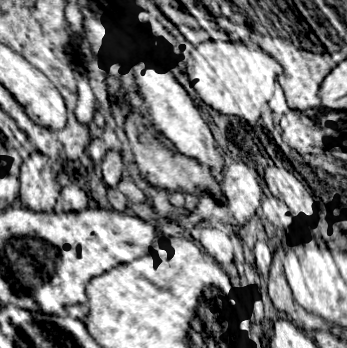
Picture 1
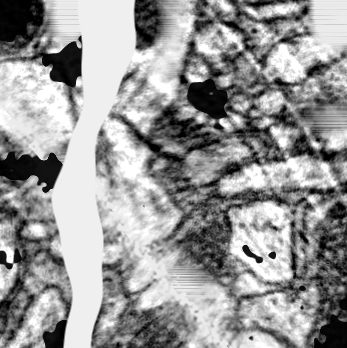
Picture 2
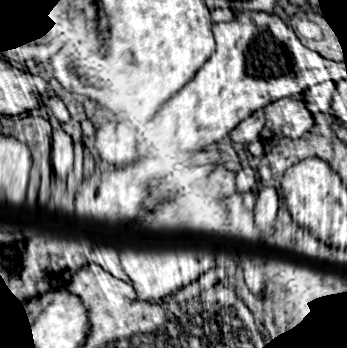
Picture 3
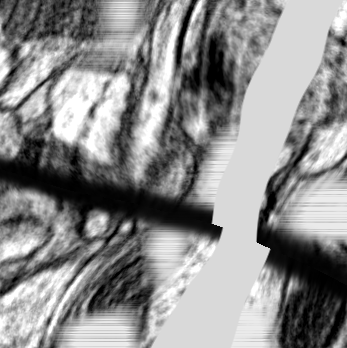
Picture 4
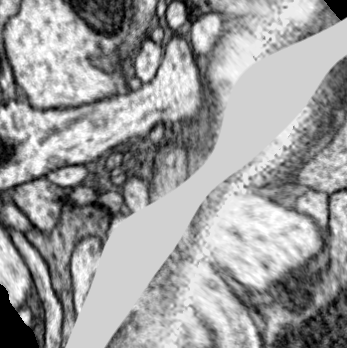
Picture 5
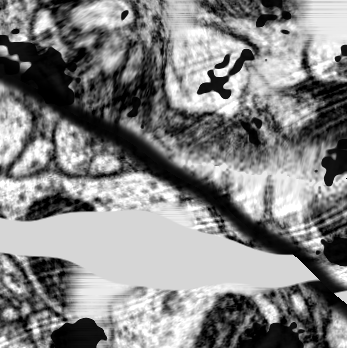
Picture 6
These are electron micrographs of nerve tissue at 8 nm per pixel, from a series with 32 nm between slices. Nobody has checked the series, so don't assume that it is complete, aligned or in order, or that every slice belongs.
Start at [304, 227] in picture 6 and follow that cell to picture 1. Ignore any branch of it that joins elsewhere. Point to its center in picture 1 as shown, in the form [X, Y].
[281, 182]

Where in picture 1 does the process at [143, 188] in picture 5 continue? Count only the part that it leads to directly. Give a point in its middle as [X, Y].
[112, 166]

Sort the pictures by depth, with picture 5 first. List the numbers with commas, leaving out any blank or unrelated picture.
5, 4, 2, 3, 1, 6

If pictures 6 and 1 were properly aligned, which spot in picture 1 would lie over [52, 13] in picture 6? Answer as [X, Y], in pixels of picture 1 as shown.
[80, 19]

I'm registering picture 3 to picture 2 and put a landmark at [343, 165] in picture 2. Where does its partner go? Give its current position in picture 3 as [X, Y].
[266, 283]

